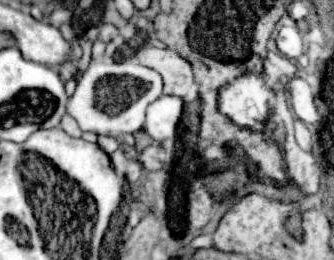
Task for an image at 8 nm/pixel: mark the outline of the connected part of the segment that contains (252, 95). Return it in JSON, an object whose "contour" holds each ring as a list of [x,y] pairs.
{"contour":[[[241,76],[233,80],[229,86],[225,86],[219,92],[219,110],[227,114],[237,126],[251,128],[251,130],[263,130],[263,124],[269,120],[269,106],[273,102],[273,94],[265,88],[263,80],[259,76]]]}

